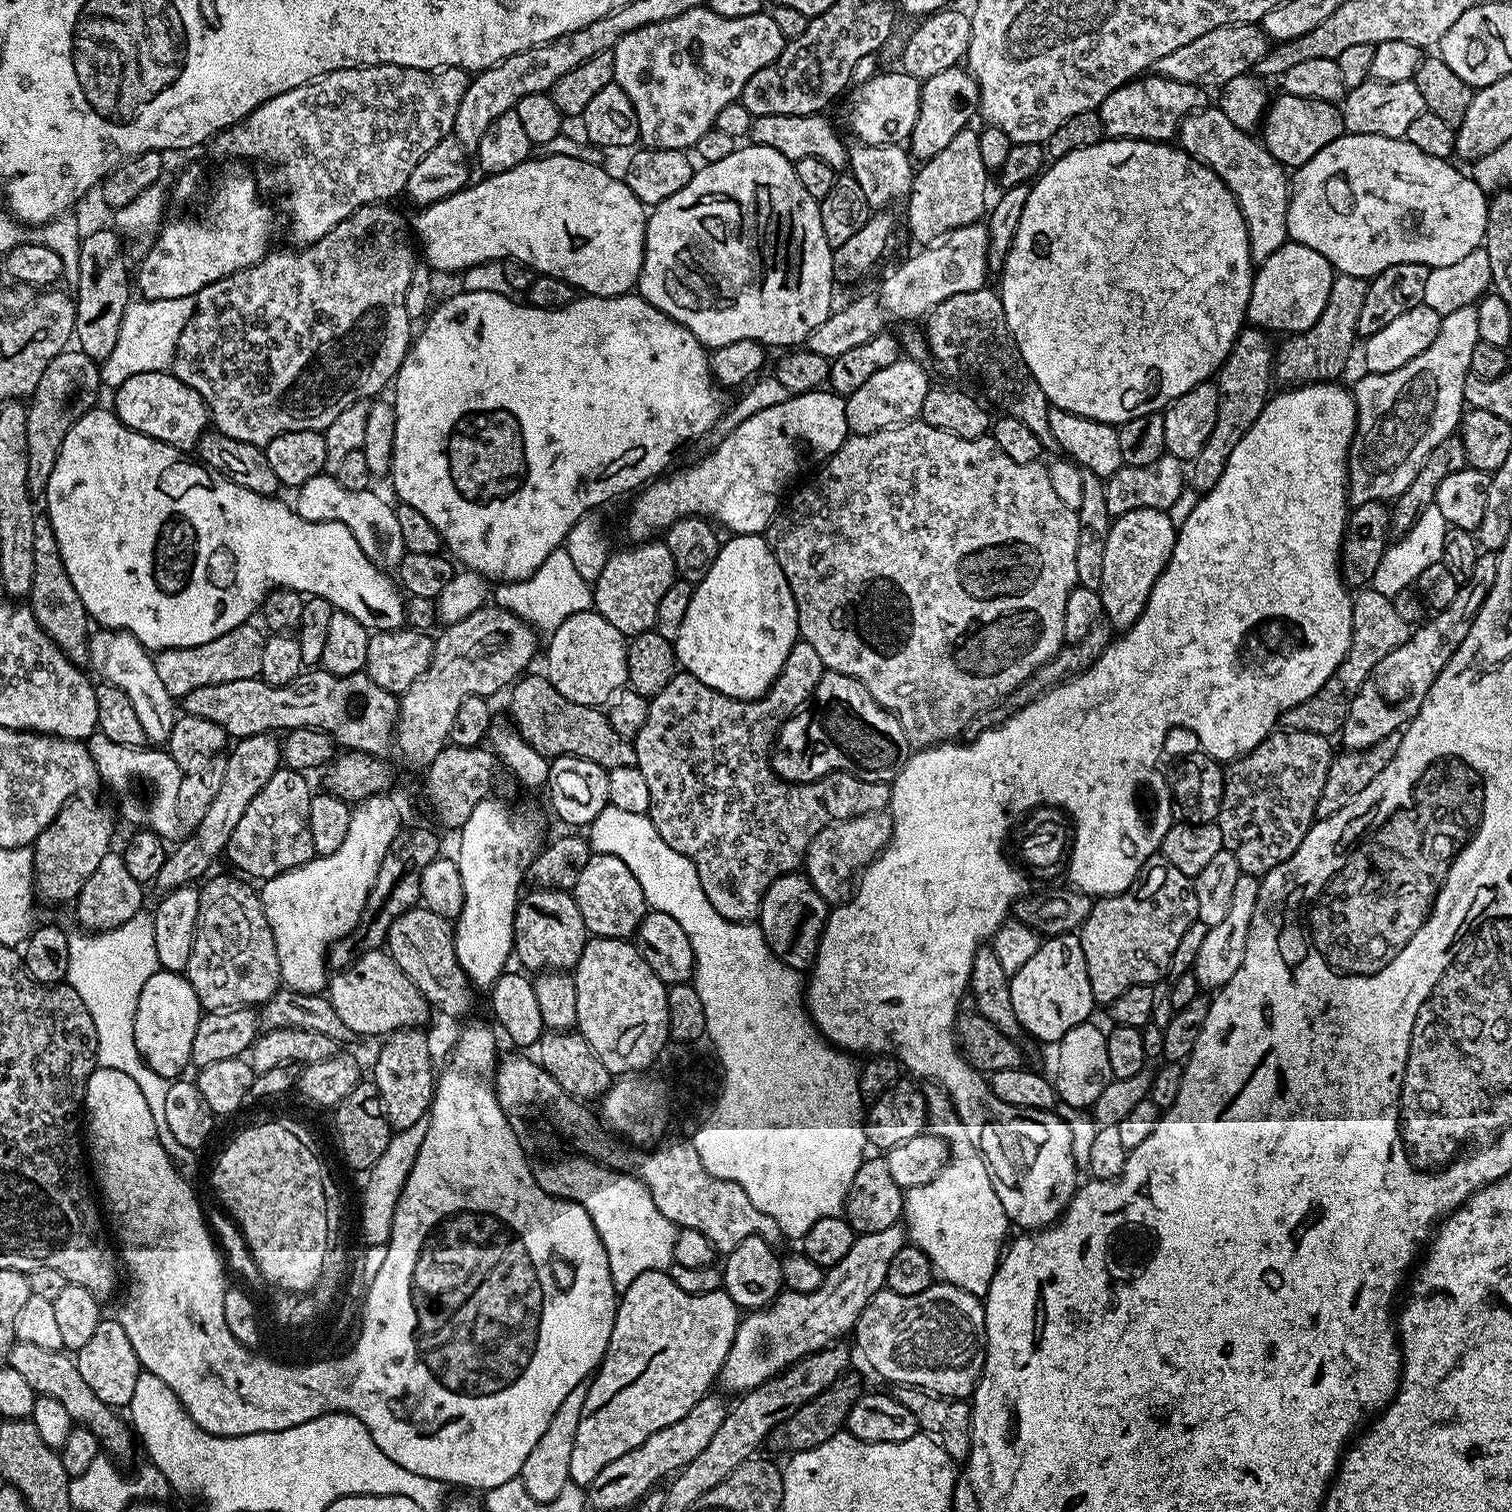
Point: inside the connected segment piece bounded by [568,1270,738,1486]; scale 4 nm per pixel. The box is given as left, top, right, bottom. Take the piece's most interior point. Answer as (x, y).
(667, 1347)

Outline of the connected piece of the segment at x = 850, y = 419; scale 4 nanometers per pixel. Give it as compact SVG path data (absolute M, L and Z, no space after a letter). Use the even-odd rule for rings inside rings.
M901 358L886 366L886 370L878 370L878 374L874 374L863 386L858 386L854 394L846 397L846 422L849 433L865 436L878 430L897 428L900 424L917 419L929 387L928 376L920 362L915 359Z

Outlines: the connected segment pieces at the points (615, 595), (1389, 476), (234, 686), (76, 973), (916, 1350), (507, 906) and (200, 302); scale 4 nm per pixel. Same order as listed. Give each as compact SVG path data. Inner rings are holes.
M649 538L633 545L633 548L613 551L609 555L592 590L595 611L625 638L655 629L658 602L662 602L662 594L666 594L678 578L674 558L670 558L670 550L659 539Z
M1462 306L1462 310L1454 310L1454 314L1441 319L1438 338L1434 338L1418 358L1410 358L1410 362L1398 366L1398 370L1368 372L1357 382L1356 388L1351 389L1356 399L1356 433L1348 448L1349 505L1394 501L1414 482L1427 455L1459 429L1466 408L1464 378L1469 375L1470 354L1474 354L1474 346L1479 340L1478 310L1475 306Z
M304 670L289 684L282 686L267 684L265 680L259 678L255 680L242 678L238 682L198 686L198 690L190 690L190 694L182 697L182 708L187 715L206 718L209 722L218 722L218 726L222 726L222 730L232 738L253 736L263 732L280 734L293 728L313 728L332 737L341 749L349 752L365 752L378 757L383 757L384 751L391 746L392 731L396 728L396 716L398 720L397 697L391 692L382 690L382 686L378 686L378 682L369 678L365 671L355 672L349 676L335 676L323 670Z
M142 910L134 914L130 922L122 922L122 926L105 932L73 931L68 937L68 945L70 966L66 982L78 990L82 1002L86 1002L86 1010L90 1010L90 1018L94 1018L97 1065L110 1070L122 1070L122 1074L134 1078L138 1090L142 1090L142 1098L146 1098L146 1106L150 1106L154 1130L158 1130L158 1142L180 1175L191 1177L191 1172L196 1168L197 1153L182 1146L166 1122L165 1101L169 1081L150 1070L150 1066L140 1057L140 1051L134 1042L138 994L142 994L142 986L146 986L146 982L150 982L150 978L160 968L158 950L154 950L154 922L151 915Z
M934 1282L926 1290L922 1290L922 1294L914 1294L913 1296L894 1294L887 1290L877 1292L876 1297L868 1303L866 1310L862 1310L862 1314L858 1318L854 1329L854 1337L855 1336L856 1344L860 1347L860 1352L864 1355L865 1362L868 1363L882 1379L893 1380L893 1385L896 1386L921 1388L923 1392L931 1392L934 1396L942 1396L945 1398L971 1397L972 1392L976 1388L976 1384L980 1381L980 1375L984 1369L984 1306L981 1297L971 1296L966 1290L962 1290L953 1284Z
M489 798L480 800L474 810L470 810L470 818L458 829L460 845L456 848L454 859L458 866L458 874L462 874L462 890L464 905L462 914L454 922L456 953L458 962L468 979L477 989L491 989L492 983L509 967L508 956L513 955L512 939L514 938L514 914L516 901L521 895L520 883L525 883L526 869L532 864L538 849L541 847L540 835L544 832L541 822L524 813L514 812L500 800Z
M388 202L367 204L350 218L338 222L330 234L318 238L318 242L297 247L296 252L276 252L264 257L258 264L251 264L249 268L239 268L234 274L223 276L218 282L210 282L203 290L196 293L196 311L186 322L182 334L178 338L176 353L170 365L170 371L190 390L198 390L208 407L208 415L215 431L226 434L230 438L238 438L238 442L250 442L267 446L271 440L278 438L278 434L286 434L294 430L314 430L323 432L350 406L359 400L368 400L381 395L384 387L391 385L396 379L396 371L402 366L405 354L414 339L414 324L406 314L406 286L410 286L410 274L414 257L412 248L408 245L410 228L404 225L404 220L392 209Z

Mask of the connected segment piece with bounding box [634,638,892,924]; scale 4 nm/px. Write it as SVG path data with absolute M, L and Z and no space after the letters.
M800 638L790 650L790 654L786 654L786 662L780 673L774 678L772 685L768 687L767 694L758 700L735 700L710 686L706 686L706 682L698 682L698 678L694 678L689 672L683 670L677 671L676 676L670 678L670 682L666 682L666 686L662 686L662 690L657 696L648 700L646 722L642 722L642 730L638 730L634 741L636 767L642 770L642 775L646 778L646 786L650 789L650 806L646 815L654 822L654 830L658 830L658 834L662 834L662 842L666 842L666 846L678 850L678 854L682 854L686 858L690 858L690 862L694 862L694 870L698 870L698 882L702 882L702 890L706 894L706 898L710 898L710 906L714 906L714 910L718 910L718 914L722 914L722 918L733 920L739 924L755 921L759 917L760 903L770 882L774 882L782 874L797 871L803 865L804 856L808 852L808 843L812 841L815 832L825 828L833 820L849 820L862 814L883 812L891 805L891 787L882 780L863 780L850 775L849 772L831 772L829 776L823 776L821 780L815 780L809 784L787 784L785 780L781 780L777 776L772 768L770 753L772 745L776 743L776 737L780 734L780 727L807 705L812 698L812 690L818 686L825 671L822 658L818 658L818 650L814 650L814 646L810 646L810 642Z

